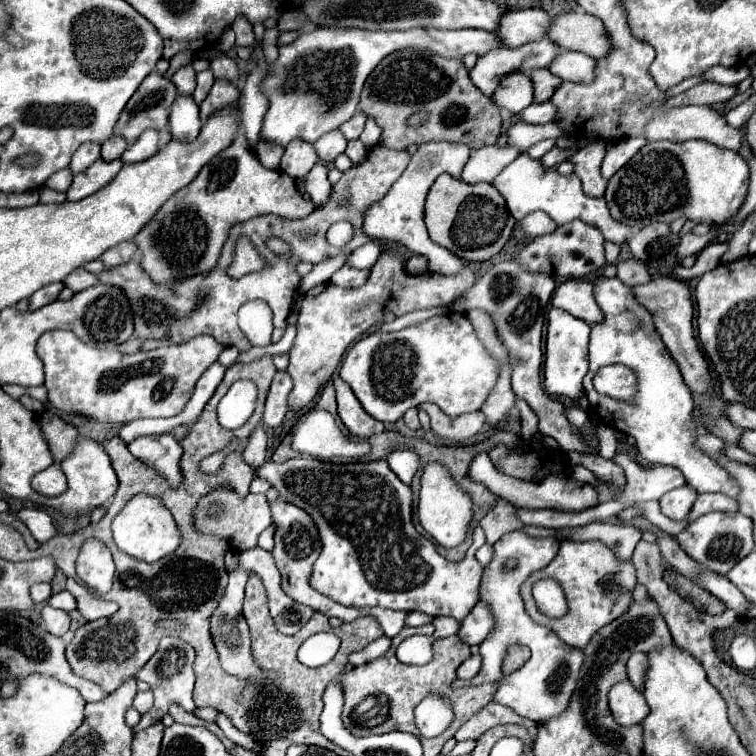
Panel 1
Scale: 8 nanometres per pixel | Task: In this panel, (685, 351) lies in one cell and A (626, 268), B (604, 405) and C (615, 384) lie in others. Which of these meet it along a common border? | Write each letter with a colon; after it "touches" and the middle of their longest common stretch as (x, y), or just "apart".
A: touches (642, 284)
B: touches (663, 343)
C: apart

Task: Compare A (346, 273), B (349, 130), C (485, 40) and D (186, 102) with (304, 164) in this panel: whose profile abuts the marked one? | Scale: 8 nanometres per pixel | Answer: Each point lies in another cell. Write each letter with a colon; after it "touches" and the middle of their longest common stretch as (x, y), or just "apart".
A: apart
B: apart
C: touches (299, 138)
D: apart

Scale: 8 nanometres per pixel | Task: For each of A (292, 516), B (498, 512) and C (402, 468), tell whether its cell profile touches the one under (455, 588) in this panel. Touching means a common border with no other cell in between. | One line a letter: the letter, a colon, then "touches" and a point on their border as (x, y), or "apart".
A: touches (317, 558)
B: touches (483, 532)
C: touches (395, 473)

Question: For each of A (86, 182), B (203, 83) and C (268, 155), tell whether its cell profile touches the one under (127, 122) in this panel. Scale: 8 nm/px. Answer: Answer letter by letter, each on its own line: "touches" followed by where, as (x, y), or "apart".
A: apart
B: apart
C: apart

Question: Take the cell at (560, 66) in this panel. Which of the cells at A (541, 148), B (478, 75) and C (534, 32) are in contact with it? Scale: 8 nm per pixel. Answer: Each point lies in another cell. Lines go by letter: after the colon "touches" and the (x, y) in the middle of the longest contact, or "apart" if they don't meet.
A: apart
B: touches (554, 58)
C: apart

